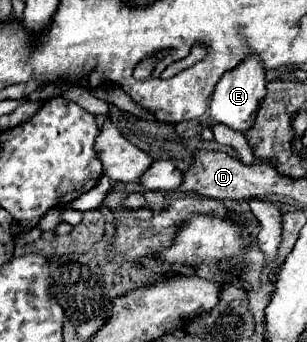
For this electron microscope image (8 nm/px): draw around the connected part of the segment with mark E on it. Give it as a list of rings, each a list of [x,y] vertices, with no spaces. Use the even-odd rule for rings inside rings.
[[[247,55],[247,59],[243,59],[243,63],[239,67],[231,69],[229,73],[225,73],[221,77],[221,81],[213,93],[213,99],[211,99],[211,107],[209,107],[211,119],[215,123],[223,123],[235,131],[245,133],[255,123],[255,113],[267,93],[265,85],[267,85],[267,81],[265,81],[265,69],[263,69],[261,57]]]

